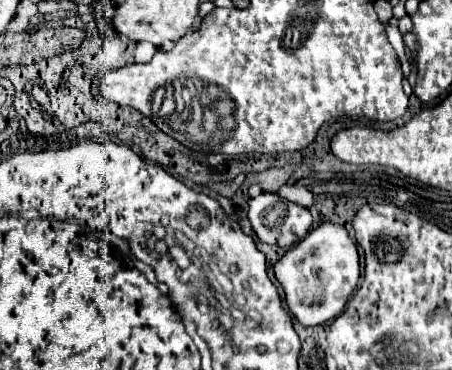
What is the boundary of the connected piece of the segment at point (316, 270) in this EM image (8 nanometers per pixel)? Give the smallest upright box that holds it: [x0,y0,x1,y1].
[274,221,358,327]

